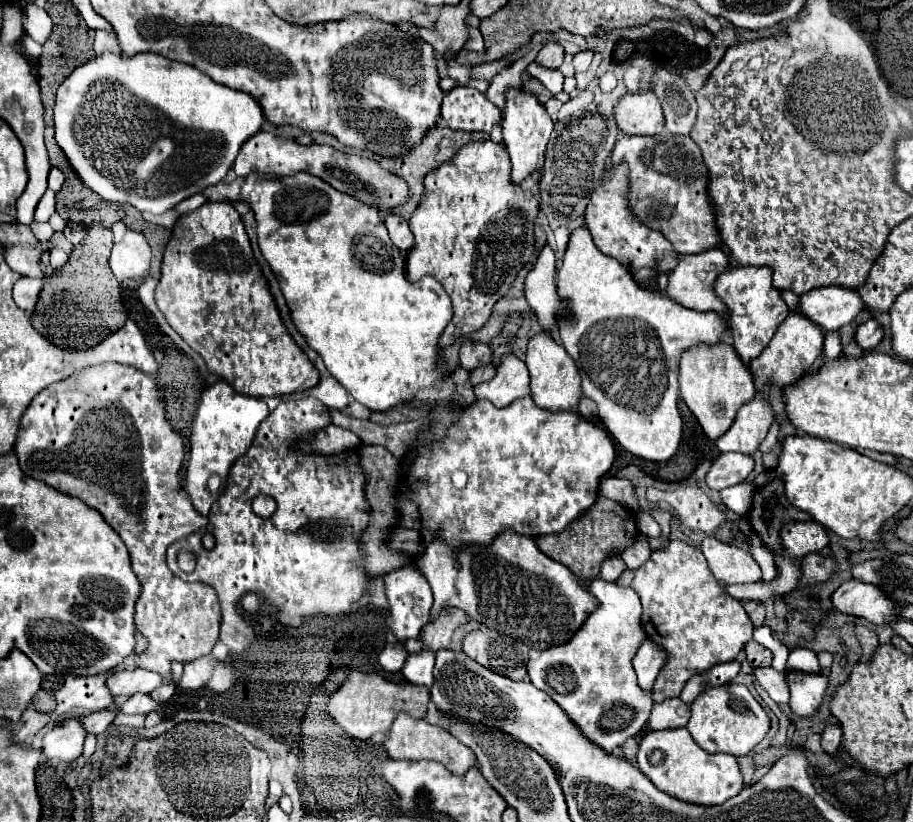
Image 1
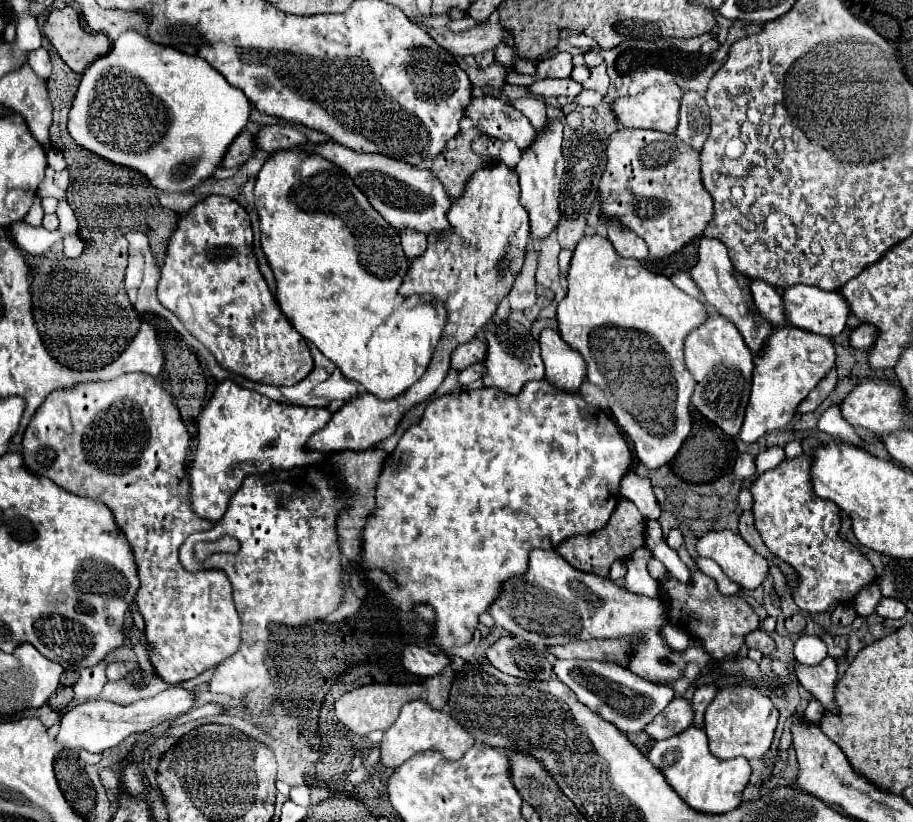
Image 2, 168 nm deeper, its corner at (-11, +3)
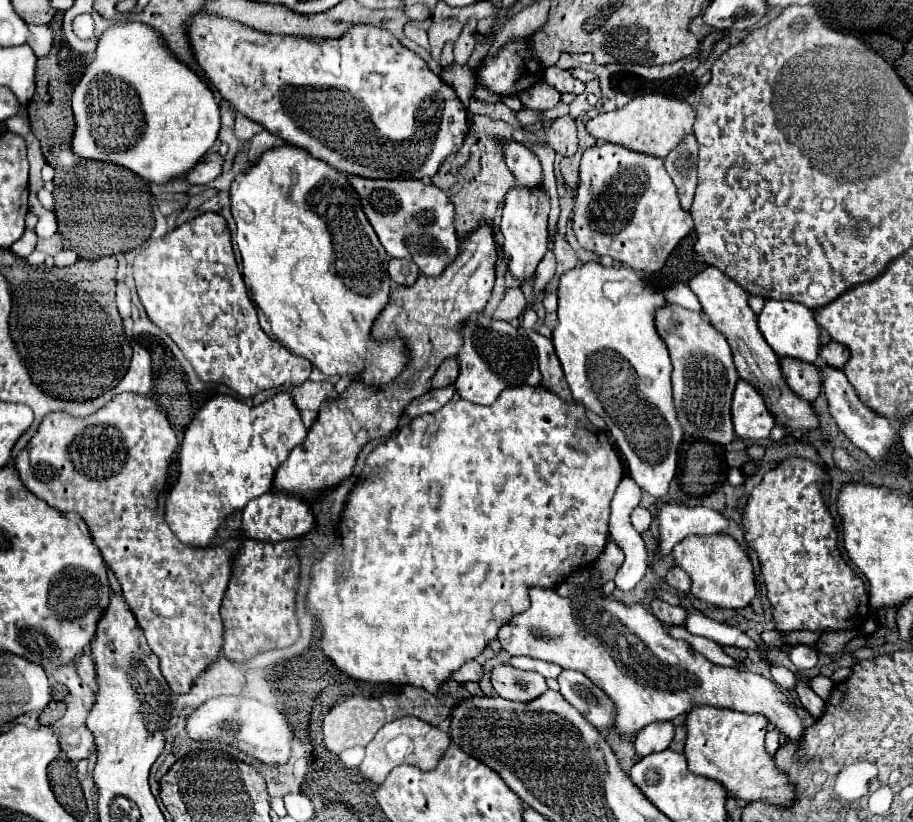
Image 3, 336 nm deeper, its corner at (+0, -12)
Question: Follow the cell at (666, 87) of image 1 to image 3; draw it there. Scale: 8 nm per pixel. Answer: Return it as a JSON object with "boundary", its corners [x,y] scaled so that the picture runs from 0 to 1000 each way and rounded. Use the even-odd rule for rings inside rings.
{"boundary":[[[759,164],[750,167],[744,179],[731,189],[728,206],[742,227],[748,257],[755,257],[763,227],[763,172]]]}

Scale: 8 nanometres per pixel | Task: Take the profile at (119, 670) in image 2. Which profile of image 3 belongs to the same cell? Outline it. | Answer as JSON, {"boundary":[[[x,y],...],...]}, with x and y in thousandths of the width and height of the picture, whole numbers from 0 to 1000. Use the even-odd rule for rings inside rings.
{"boundary":[[[93,792],[93,794],[87,797],[84,802],[80,802],[80,811],[84,814],[87,824],[89,824],[95,833],[102,833],[102,831],[104,831],[104,814],[102,814],[102,802],[100,802],[97,792]]]}

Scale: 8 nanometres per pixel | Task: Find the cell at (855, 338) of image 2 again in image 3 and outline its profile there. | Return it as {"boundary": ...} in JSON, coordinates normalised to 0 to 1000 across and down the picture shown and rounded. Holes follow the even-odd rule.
{"boundary":[[[910,415],[910,417],[906,417],[906,420],[899,420],[897,434],[899,434],[906,444],[910,444],[910,446],[915,446],[915,449],[921,449],[921,446],[928,442],[928,437],[930,437],[930,425],[928,425],[926,420],[917,417],[917,415]]]}

